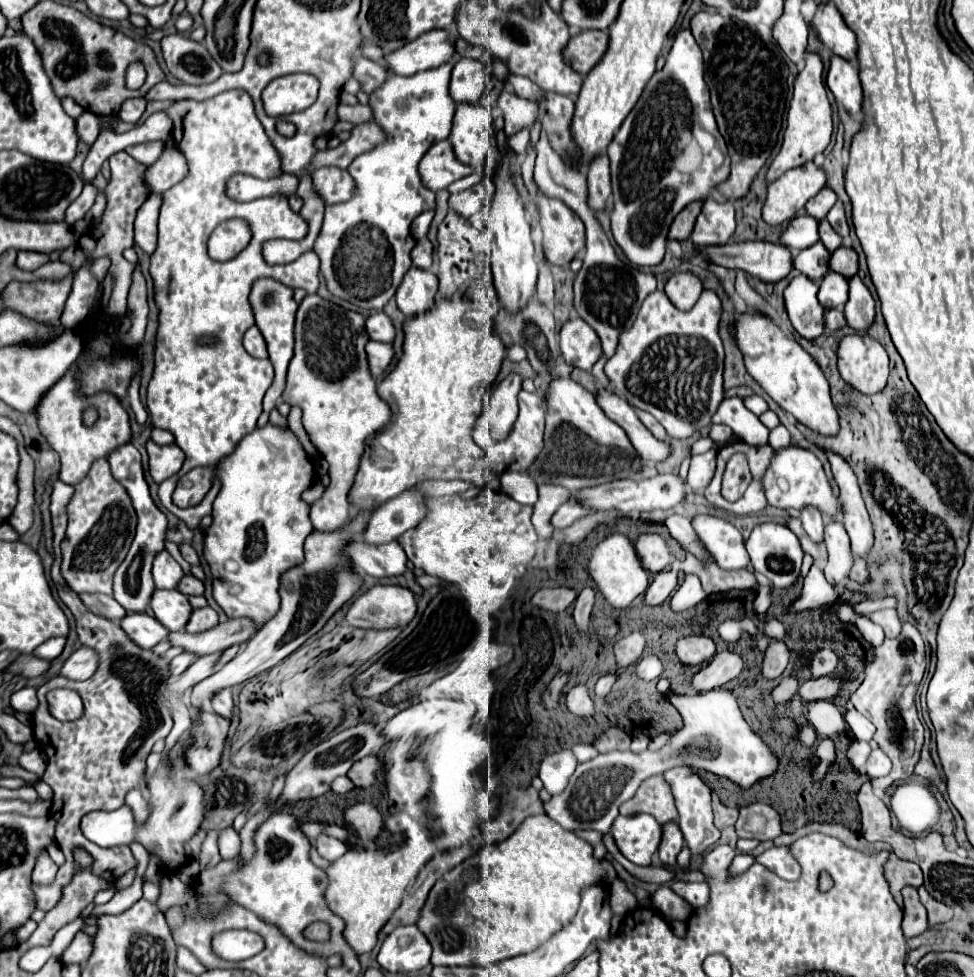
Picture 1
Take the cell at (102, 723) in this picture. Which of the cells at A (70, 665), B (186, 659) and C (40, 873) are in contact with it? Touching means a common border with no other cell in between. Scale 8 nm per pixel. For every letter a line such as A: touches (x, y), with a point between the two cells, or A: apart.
A: touches (93, 672)
B: touches (169, 670)
C: touches (47, 886)

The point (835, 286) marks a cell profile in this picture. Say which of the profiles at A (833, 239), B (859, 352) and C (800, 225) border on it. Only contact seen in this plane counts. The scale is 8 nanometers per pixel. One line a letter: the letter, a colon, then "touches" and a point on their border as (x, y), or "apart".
A: apart
B: apart
C: apart

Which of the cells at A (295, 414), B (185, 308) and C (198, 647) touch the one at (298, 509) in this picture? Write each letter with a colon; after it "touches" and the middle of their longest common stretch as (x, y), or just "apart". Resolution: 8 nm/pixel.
A: touches (300, 442)
B: touches (232, 451)
C: touches (247, 616)

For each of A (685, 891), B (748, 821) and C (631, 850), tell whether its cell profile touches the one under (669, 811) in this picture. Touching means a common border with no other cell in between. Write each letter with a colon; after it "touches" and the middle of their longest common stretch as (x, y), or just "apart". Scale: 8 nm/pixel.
A: apart
B: apart
C: touches (645, 813)

